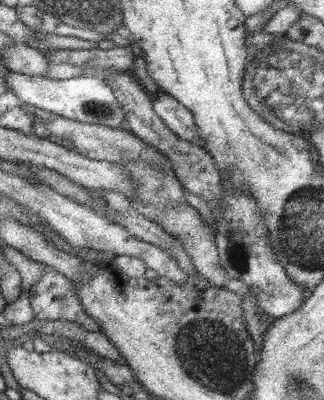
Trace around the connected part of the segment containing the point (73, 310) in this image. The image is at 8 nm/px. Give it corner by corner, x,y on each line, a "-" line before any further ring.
42,265
40,277
26,292
32,309
31,320
65,320
78,324
86,332
100,331
96,320
85,314
76,292
73,282
60,271

